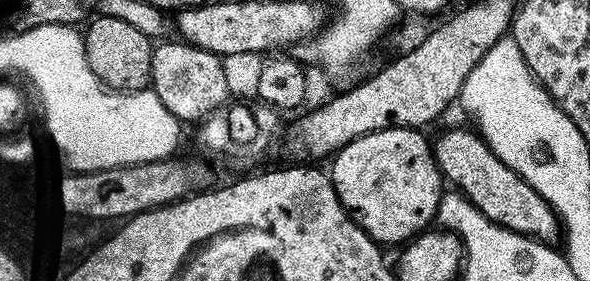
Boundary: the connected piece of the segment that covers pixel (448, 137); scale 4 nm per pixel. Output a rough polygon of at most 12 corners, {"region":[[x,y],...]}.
{"region":[[481,136],[432,142],[442,178],[491,223],[556,246],[550,207]]}

